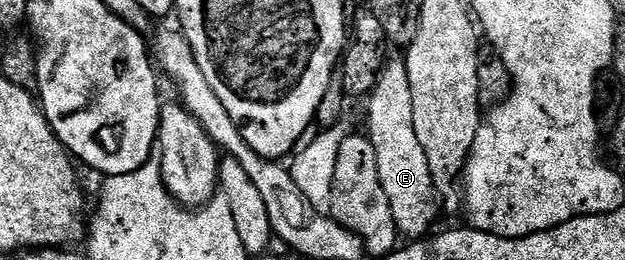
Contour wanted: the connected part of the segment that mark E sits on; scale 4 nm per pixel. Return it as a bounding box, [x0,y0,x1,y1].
[368,59,442,238]

